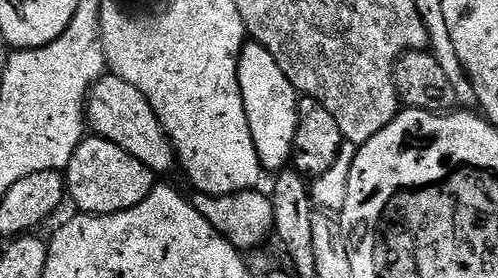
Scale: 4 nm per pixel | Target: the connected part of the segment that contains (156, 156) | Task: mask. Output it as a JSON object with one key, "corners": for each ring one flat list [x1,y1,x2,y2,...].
{"corners":[[104,75,91,86,91,91,87,94,85,121,94,136,115,143,122,151,127,151,134,159,139,159,154,174,162,175,171,168,176,168,175,149,161,127,153,107,149,107,149,99,145,99,145,95,137,91,137,87,125,83,125,79]]}

